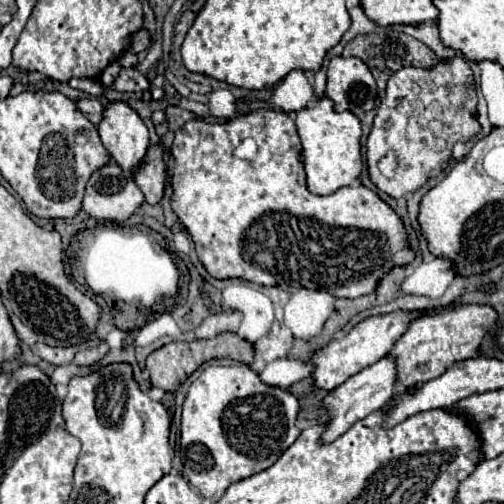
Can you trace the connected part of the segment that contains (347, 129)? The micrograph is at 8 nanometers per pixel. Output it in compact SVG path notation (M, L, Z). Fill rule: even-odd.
M322 96L314 106L302 108L294 114L298 134L302 140L302 156L308 178L308 190L318 196L336 192L342 186L350 186L362 170L360 154L360 120L352 112L334 112L332 100Z

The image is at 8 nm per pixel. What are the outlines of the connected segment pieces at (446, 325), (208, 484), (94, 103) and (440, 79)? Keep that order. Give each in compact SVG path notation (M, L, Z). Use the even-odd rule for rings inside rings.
M460 304L450 308L440 308L436 314L426 314L414 318L406 332L396 340L392 350L386 354L390 360L396 362L396 380L412 388L416 384L428 382L446 372L452 362L468 360L478 356L478 346L484 336L482 326L494 326L496 312L490 306L482 304Z
M208 366L184 400L180 440L184 474L204 498L218 502L230 484L266 470L296 442L300 436L296 416L298 400L288 390L262 384L250 366Z
M78 100L78 108L92 124L100 124L104 118L104 106L98 100Z
M454 58L448 62L438 62L434 68L402 68L398 70L390 80L386 88L386 96L378 106L372 132L368 136L366 144L366 160L368 160L368 172L370 180L376 184L376 188L390 198L398 200L404 194L410 194L418 188L422 188L430 178L436 178L446 162L452 156L452 148L456 142L468 142L472 136L480 132L480 124L476 120L476 90L474 90L474 78L472 70L462 58ZM394 152L398 158L394 174L388 178L380 172L378 162L388 154Z

